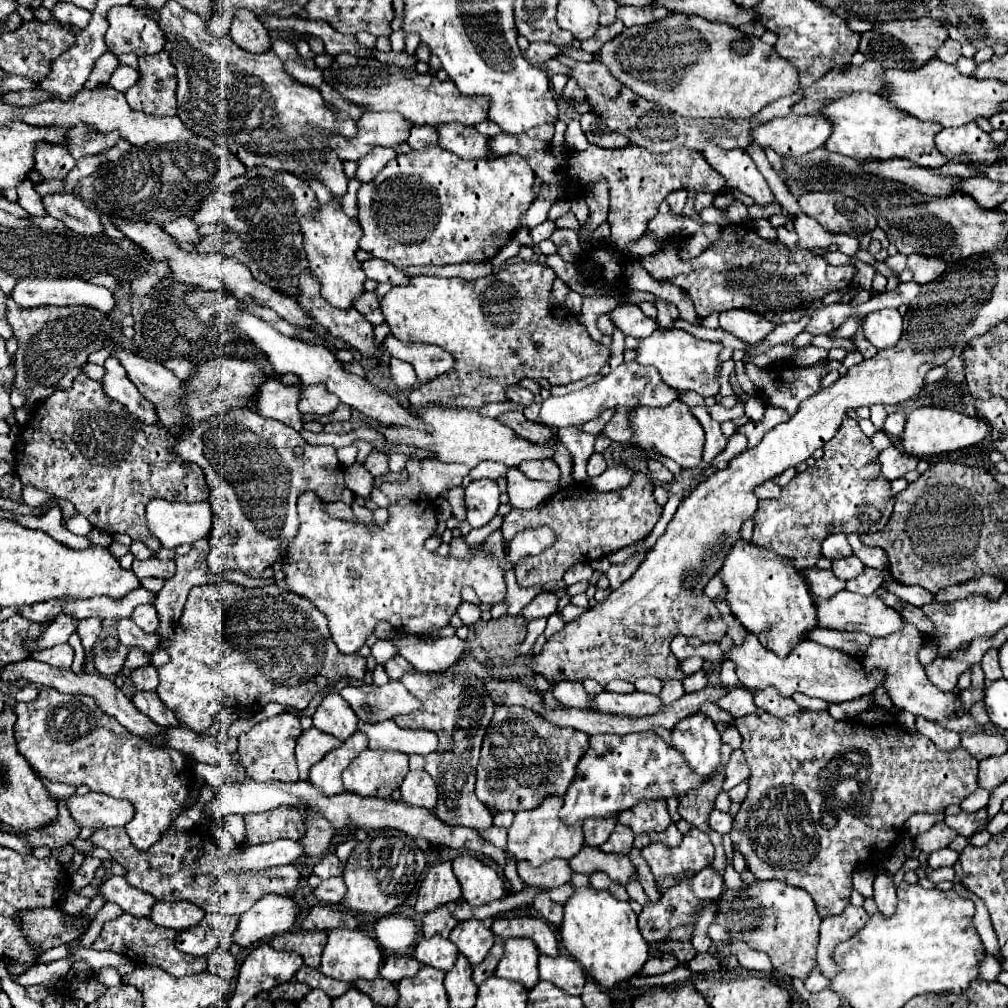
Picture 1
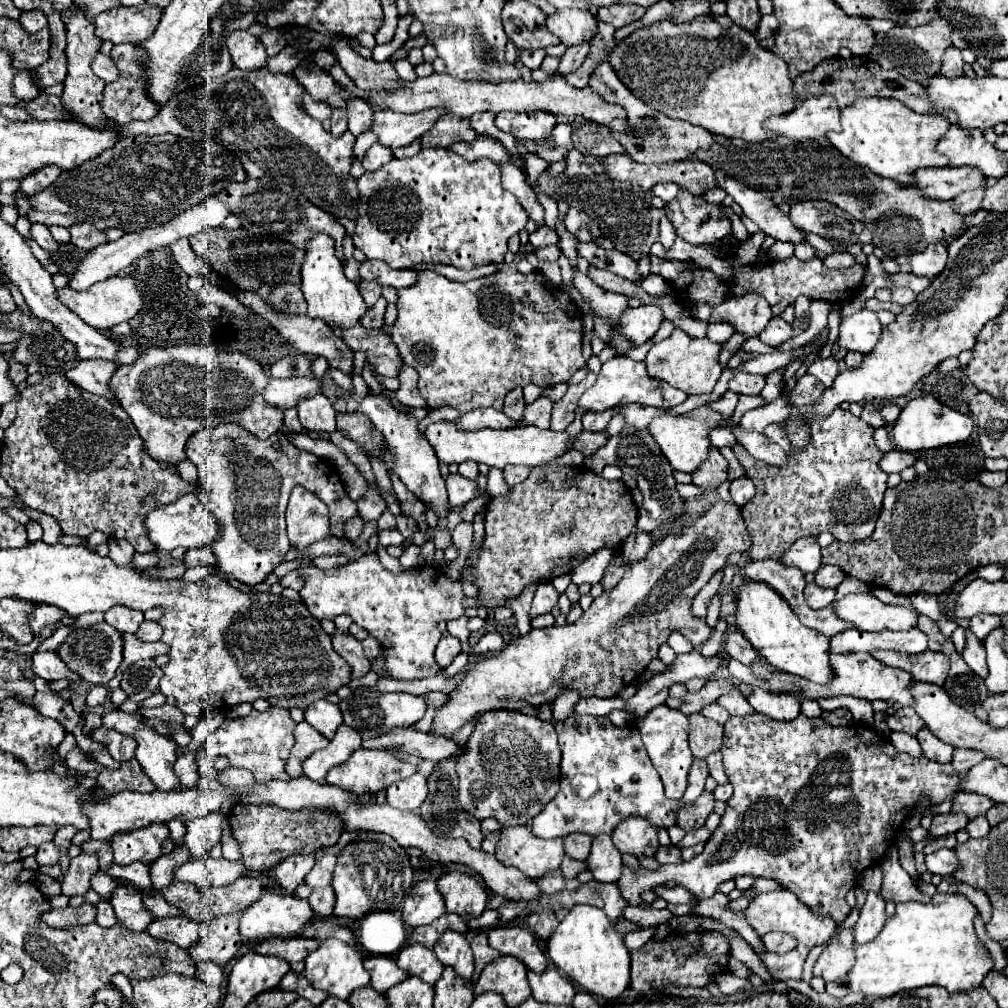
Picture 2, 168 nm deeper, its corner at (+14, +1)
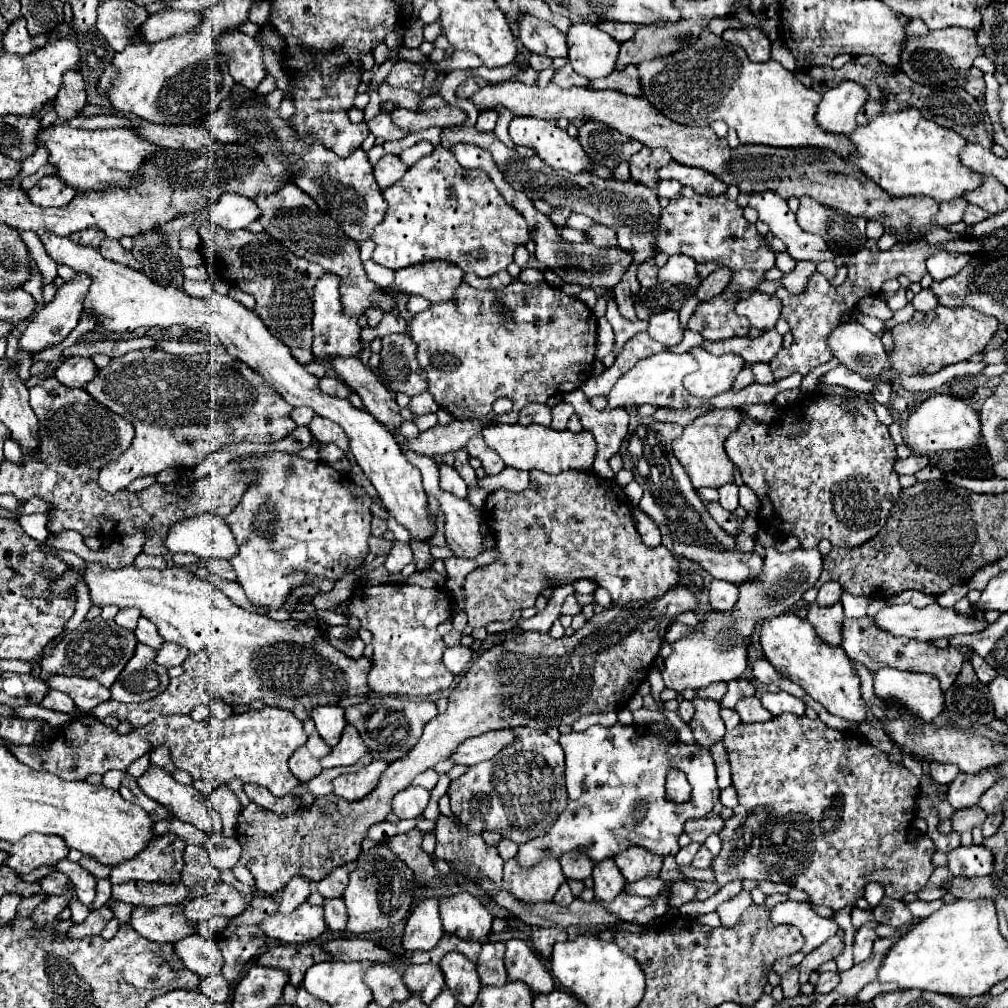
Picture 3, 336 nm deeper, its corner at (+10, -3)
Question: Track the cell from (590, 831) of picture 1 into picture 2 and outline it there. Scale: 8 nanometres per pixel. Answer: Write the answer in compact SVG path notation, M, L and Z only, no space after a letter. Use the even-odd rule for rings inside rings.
M573 833L573 835L565 837L563 839L565 855L575 859L575 861L587 861L589 849L591 849L591 841L593 841L593 837L585 837L581 833Z

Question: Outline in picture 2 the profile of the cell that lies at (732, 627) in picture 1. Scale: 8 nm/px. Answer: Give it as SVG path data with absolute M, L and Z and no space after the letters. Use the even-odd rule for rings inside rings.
M729 631L725 635L725 653L729 657L741 661L743 665L751 665L751 663L761 659L759 651L743 637L741 631Z

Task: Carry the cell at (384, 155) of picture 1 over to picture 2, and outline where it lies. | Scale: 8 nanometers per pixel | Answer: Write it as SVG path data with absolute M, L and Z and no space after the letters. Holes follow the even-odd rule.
M375 143L375 145L367 151L367 155L365 155L365 159L363 159L363 167L365 167L365 171L377 171L377 169L383 167L385 163L389 163L391 159L393 159L393 151L391 151L389 147L381 145L381 143Z

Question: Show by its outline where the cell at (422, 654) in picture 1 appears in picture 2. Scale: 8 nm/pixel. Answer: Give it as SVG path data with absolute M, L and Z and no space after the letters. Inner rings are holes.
M443 637L437 645L437 651L435 651L435 659L437 663L445 669L457 655L461 653L461 643L455 639L455 637Z

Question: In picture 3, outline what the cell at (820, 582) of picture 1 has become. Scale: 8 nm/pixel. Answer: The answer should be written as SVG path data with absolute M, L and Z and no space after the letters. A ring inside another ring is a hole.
M817 603L809 605L807 621L815 627L817 635L831 645L839 645L839 641L841 641L843 619L845 619L845 615L843 615L841 603L829 605L829 607L823 607L823 605L817 605Z

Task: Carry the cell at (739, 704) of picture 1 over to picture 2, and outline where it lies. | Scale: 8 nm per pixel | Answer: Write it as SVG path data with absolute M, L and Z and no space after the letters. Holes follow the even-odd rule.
M731 691L723 697L719 697L717 701L721 707L725 707L729 711L729 715L737 715L737 717L745 717L745 715L753 715L755 709L749 705L749 701L741 695L741 691Z

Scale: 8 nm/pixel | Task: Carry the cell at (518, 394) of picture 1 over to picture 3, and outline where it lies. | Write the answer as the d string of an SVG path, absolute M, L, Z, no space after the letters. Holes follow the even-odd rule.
M533 403L533 405L527 405L525 409L521 409L521 413L519 413L519 425L537 423L537 425L549 427L549 421L551 421L551 409L547 405Z

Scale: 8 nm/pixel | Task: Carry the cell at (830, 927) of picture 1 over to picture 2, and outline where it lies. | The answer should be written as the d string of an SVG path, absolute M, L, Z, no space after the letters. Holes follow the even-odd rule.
M845 929L839 935L831 937L831 945L817 959L813 973L817 977L823 977L825 981L841 981L847 977L853 961L853 929Z

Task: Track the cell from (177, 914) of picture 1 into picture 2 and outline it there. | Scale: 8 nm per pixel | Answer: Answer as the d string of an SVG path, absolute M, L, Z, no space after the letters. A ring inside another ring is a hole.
M187 917L155 919L153 925L149 925L147 931L161 941L175 943L181 949L193 947L199 939L199 925L193 919L187 919Z

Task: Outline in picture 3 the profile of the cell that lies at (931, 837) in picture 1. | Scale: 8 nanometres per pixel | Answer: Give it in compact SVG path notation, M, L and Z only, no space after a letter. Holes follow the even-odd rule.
M967 807L967 809L961 809L961 811L955 811L953 817L951 817L951 825L953 825L953 831L957 833L963 833L963 831L971 831L973 827L981 825L985 821L985 813L983 809L979 807Z

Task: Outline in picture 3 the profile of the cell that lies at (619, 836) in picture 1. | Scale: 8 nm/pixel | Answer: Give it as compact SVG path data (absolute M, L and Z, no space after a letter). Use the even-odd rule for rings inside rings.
M605 859L595 863L593 869L593 881L595 881L595 899L599 901L613 901L627 885L625 877L621 877L621 871L617 869L613 859Z

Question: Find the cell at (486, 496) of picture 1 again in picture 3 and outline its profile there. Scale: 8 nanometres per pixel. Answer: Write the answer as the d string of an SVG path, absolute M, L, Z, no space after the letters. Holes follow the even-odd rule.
M447 465L439 467L439 485L441 485L441 489L445 489L461 499L465 499L465 495L467 495L467 485L453 467L447 467Z

